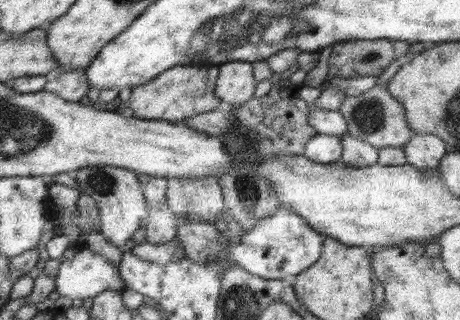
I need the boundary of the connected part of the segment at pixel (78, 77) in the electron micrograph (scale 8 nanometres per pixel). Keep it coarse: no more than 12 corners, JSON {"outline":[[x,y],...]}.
{"outline":[[87,70],[62,72],[43,90],[68,102],[88,92]]}

